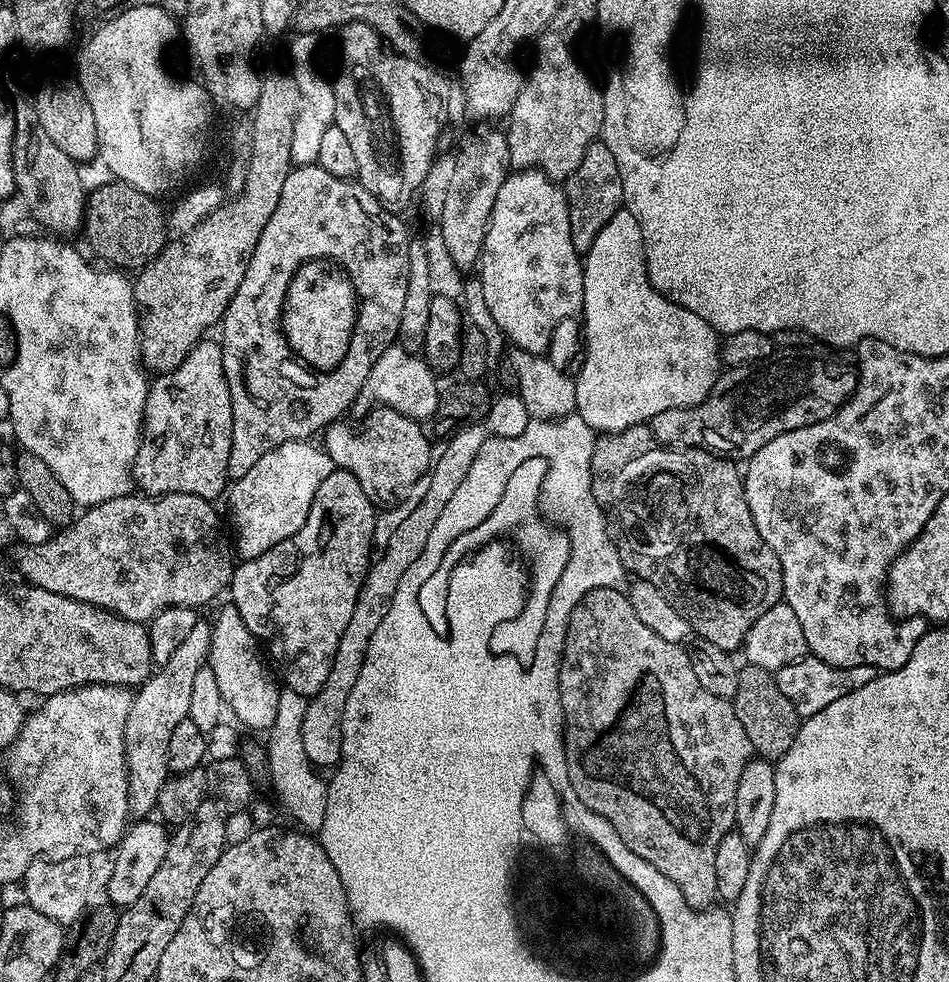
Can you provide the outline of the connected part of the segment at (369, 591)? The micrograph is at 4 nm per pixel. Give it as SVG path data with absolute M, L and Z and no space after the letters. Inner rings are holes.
M404 536L404 540L396 540L396 544L386 544L383 551L380 557L377 555L368 565L364 585L360 588L358 602L354 606L354 614L350 614L350 622L342 632L342 642L338 642L338 650L332 659L330 678L326 680L322 690L318 690L318 694L308 700L306 706L305 718L302 720L302 742L313 762L329 760L329 765L332 766L341 763L346 698L350 690L354 690L354 682L358 682L358 673L362 670L370 638L374 630L378 630L386 610L390 610L390 602L394 602L394 590L398 590L402 574L406 574L406 570L410 570L410 566L418 562L416 540L412 540L412 536Z

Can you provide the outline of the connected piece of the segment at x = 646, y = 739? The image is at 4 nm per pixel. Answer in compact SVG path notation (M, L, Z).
M595 588L584 596L584 599L572 609L568 615L568 629L565 630L564 655L560 658L560 705L567 721L564 733L564 753L568 763L568 773L572 789L582 798L582 802L590 810L602 818L606 818L614 830L626 842L638 858L650 862L670 882L674 882L682 890L686 902L692 908L703 910L713 907L717 899L716 883L714 882L714 854L718 850L718 842L733 831L734 798L738 798L738 778L742 778L742 770L754 753L750 738L746 738L746 730L742 730L742 722L738 722L738 714L732 708L731 700L723 700L710 690L702 690L702 682L698 682L698 674L694 674L692 657L681 645L666 642L666 638L658 638L650 626L634 614L634 606L628 601L627 595L619 588Z

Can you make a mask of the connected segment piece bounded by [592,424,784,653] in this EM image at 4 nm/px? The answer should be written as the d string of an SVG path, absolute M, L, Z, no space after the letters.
M635 424L621 432L604 434L596 441L596 449L592 455L596 465L596 494L600 501L603 501L604 507L608 508L615 519L622 525L625 531L625 537L621 545L621 552L624 554L624 560L627 561L628 567L634 570L632 576L637 580L645 580L658 590L674 607L680 611L683 616L692 625L693 633L697 637L714 642L722 650L735 653L741 647L754 622L770 610L770 606L781 603L784 594L784 583L782 582L782 570L778 562L778 554L766 546L762 534L758 534L758 526L754 526L754 514L750 514L750 506L746 502L744 493L744 477L741 469L736 469L731 459L725 458L717 453L709 452L703 448L665 448L658 446L654 450L644 448L644 440L648 440L648 433L651 431L648 424Z

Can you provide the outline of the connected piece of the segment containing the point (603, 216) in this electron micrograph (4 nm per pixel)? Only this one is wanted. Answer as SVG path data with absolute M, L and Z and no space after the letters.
M597 138L582 154L582 162L572 171L571 176L566 181L566 191L568 194L568 209L570 210L570 238L572 245L576 247L577 253L587 253L588 247L602 234L602 226L614 218L616 212L621 211L624 204L624 191L622 190L622 174L618 170L618 162L614 162L614 154L610 154L610 146L604 144L603 139Z

